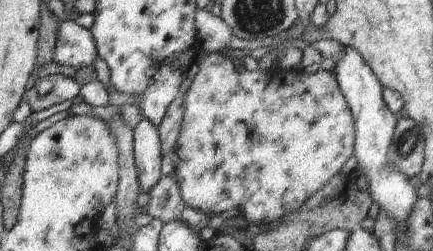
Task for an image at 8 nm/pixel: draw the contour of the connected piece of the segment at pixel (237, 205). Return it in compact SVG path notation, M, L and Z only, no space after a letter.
M211 52L200 63L200 70L182 96L185 113L173 173L183 203L205 215L243 217L249 226L279 223L279 219L297 211L311 195L323 189L354 155L352 111L334 73L323 68L305 72L279 66L240 73L227 55Z

